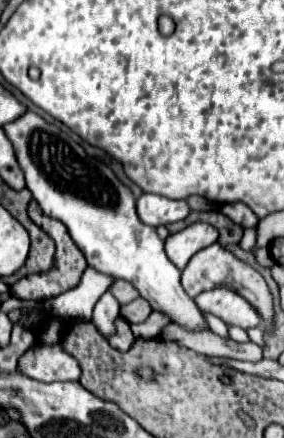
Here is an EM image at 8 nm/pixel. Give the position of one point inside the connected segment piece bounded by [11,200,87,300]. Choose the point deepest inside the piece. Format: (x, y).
(65, 274)

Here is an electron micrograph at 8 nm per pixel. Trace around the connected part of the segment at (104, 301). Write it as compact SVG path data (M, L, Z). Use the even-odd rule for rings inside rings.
M105 292L99 302L95 304L93 308L93 316L91 316L91 322L95 324L95 328L99 330L99 334L103 338L109 338L115 330L115 318L119 316L119 302L113 298L113 294Z

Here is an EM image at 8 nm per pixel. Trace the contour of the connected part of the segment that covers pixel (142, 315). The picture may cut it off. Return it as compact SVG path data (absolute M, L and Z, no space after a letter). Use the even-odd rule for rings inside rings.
M135 298L133 302L122 306L120 310L120 315L130 324L145 322L149 318L149 314L151 314L151 306L143 298Z

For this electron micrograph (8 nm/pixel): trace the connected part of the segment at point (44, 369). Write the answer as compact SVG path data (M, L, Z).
M43 316L41 322L35 326L37 344L33 344L23 354L23 358L19 360L19 370L39 382L57 382L57 380L77 382L81 376L81 368L77 364L77 360L63 350L61 342L45 344L41 340L41 332L45 330L49 320L51 320L51 316Z

